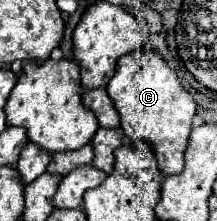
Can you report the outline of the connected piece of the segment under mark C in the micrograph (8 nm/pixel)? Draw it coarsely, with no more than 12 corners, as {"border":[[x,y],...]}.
{"border":[[153,50],[117,62],[107,94],[131,144],[183,172],[193,96]]}

